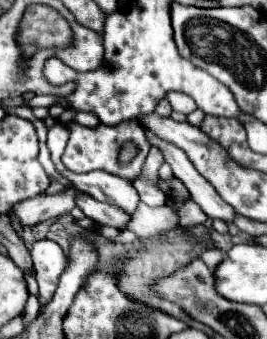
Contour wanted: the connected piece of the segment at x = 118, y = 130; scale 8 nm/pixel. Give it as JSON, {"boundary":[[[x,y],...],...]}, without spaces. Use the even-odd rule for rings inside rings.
{"boundary":[[[127,120],[127,122],[121,122],[121,124],[115,124],[115,126],[103,126],[99,124],[97,128],[85,128],[85,126],[79,126],[79,124],[67,124],[69,130],[71,130],[71,138],[69,138],[69,150],[63,152],[61,156],[61,162],[65,164],[67,170],[71,172],[91,172],[91,170],[105,170],[109,174],[115,174],[119,178],[125,178],[125,180],[135,180],[141,176],[141,170],[143,170],[143,162],[147,158],[147,152],[149,152],[149,140],[145,136],[145,132],[141,130],[141,126],[137,126],[135,120]],[[125,140],[133,140],[137,146],[139,146],[139,154],[137,158],[131,162],[131,164],[119,164],[117,160],[117,152],[119,152],[119,146],[125,142]]]}

